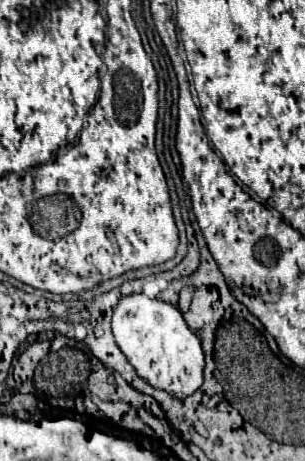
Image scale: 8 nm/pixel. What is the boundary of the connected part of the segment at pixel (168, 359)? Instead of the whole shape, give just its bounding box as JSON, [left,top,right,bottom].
[112,294,202,396]

